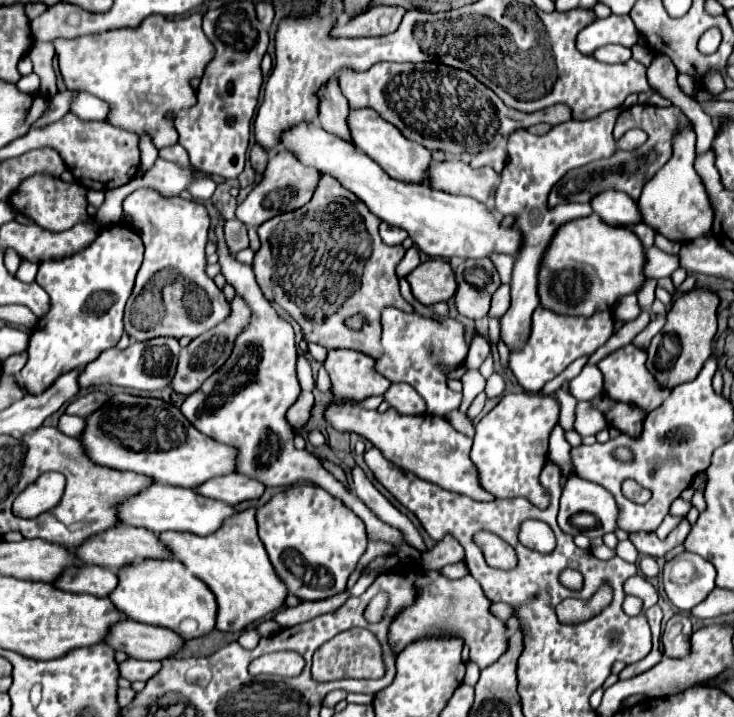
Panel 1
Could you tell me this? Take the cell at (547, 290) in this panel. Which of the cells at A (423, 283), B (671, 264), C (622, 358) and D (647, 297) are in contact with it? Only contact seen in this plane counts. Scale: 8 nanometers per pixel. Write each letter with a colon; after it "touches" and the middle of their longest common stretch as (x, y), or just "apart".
A: apart
B: touches (645, 265)
C: apart
D: touches (642, 287)

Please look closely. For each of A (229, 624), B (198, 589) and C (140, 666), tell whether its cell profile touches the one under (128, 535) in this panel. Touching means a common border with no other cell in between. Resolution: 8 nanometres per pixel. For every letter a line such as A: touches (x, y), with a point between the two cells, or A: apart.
A: touches (167, 545)
B: touches (145, 559)
C: apart

